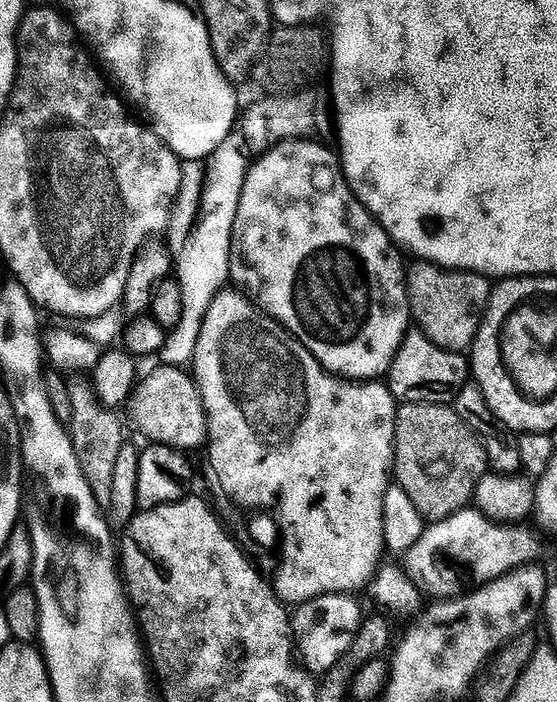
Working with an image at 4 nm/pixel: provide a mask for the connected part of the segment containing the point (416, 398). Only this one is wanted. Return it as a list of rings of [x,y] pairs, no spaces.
[[[421,330],[409,331],[396,351],[392,367],[386,373],[386,383],[392,391],[392,397],[406,404],[451,405],[469,380],[469,357],[434,343]]]

